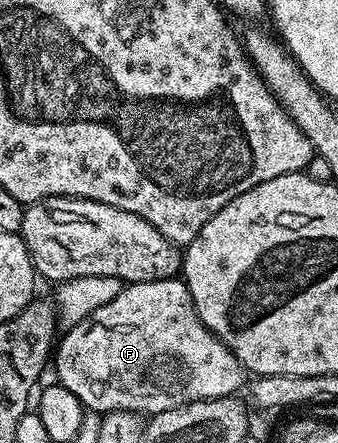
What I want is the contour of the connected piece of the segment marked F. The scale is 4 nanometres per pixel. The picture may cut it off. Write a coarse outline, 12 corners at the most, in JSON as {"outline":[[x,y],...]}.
{"outline":[[182,278],[126,284],[53,351],[88,412],[232,396]]}

